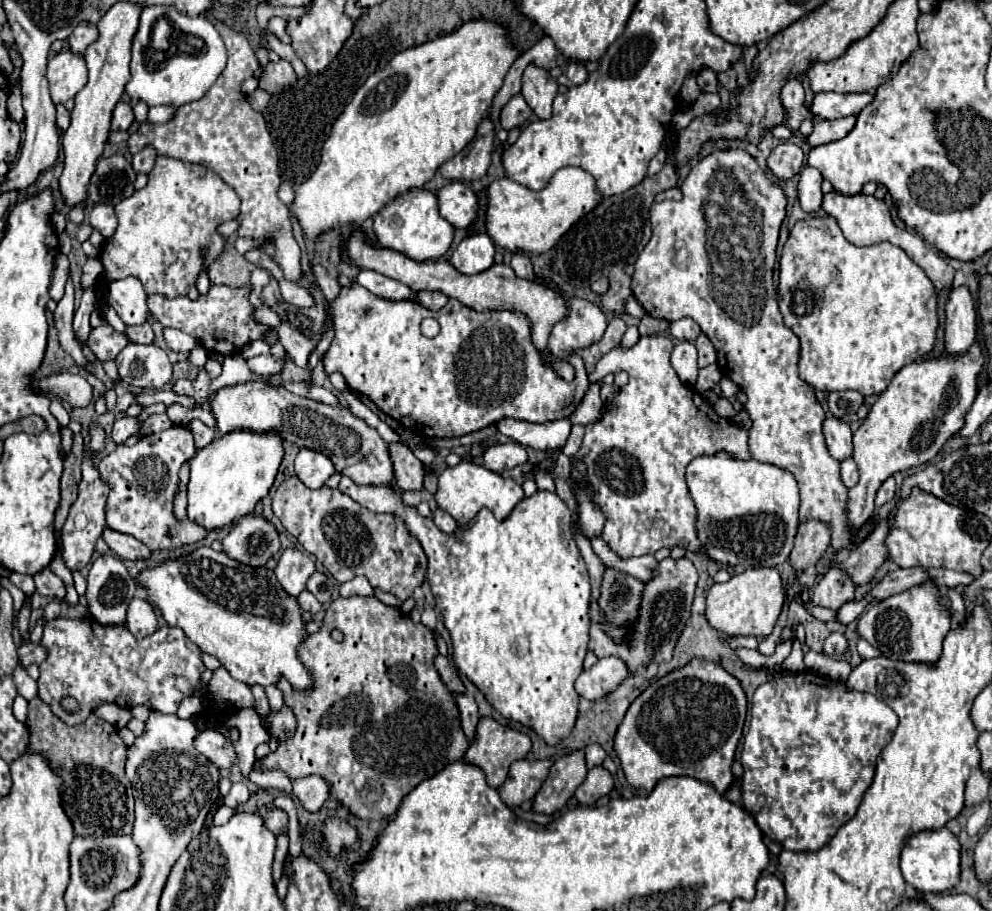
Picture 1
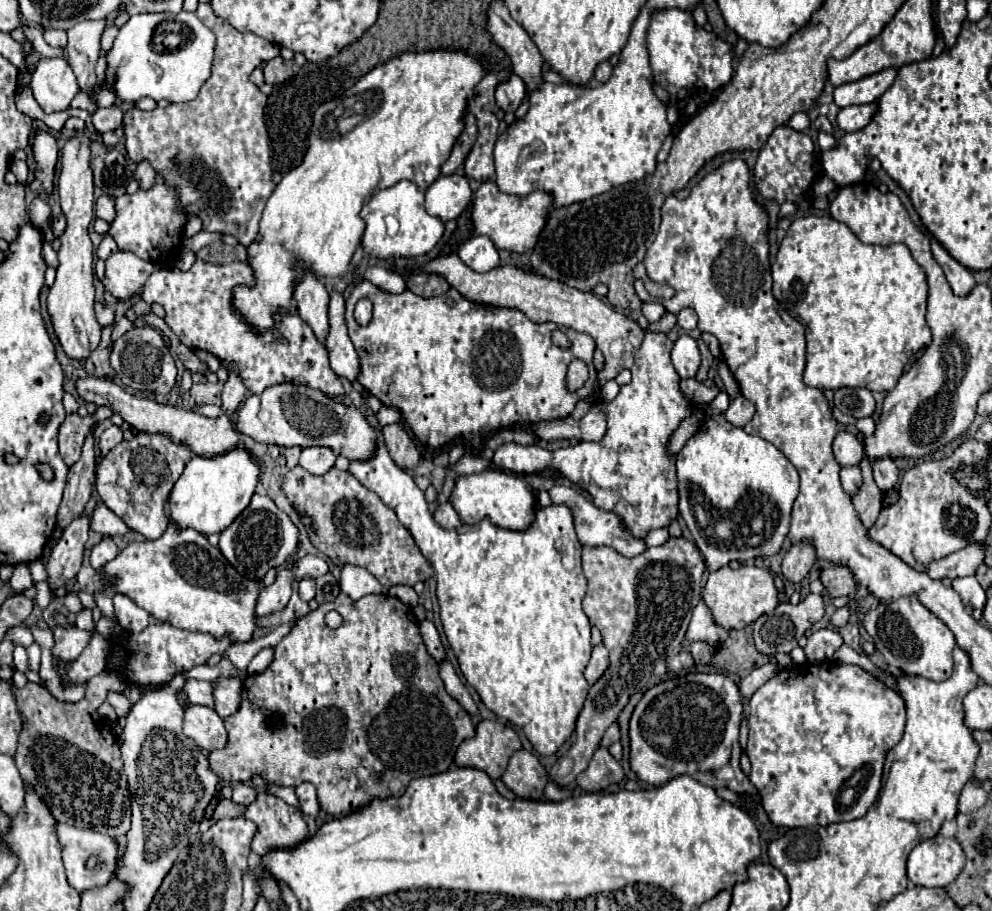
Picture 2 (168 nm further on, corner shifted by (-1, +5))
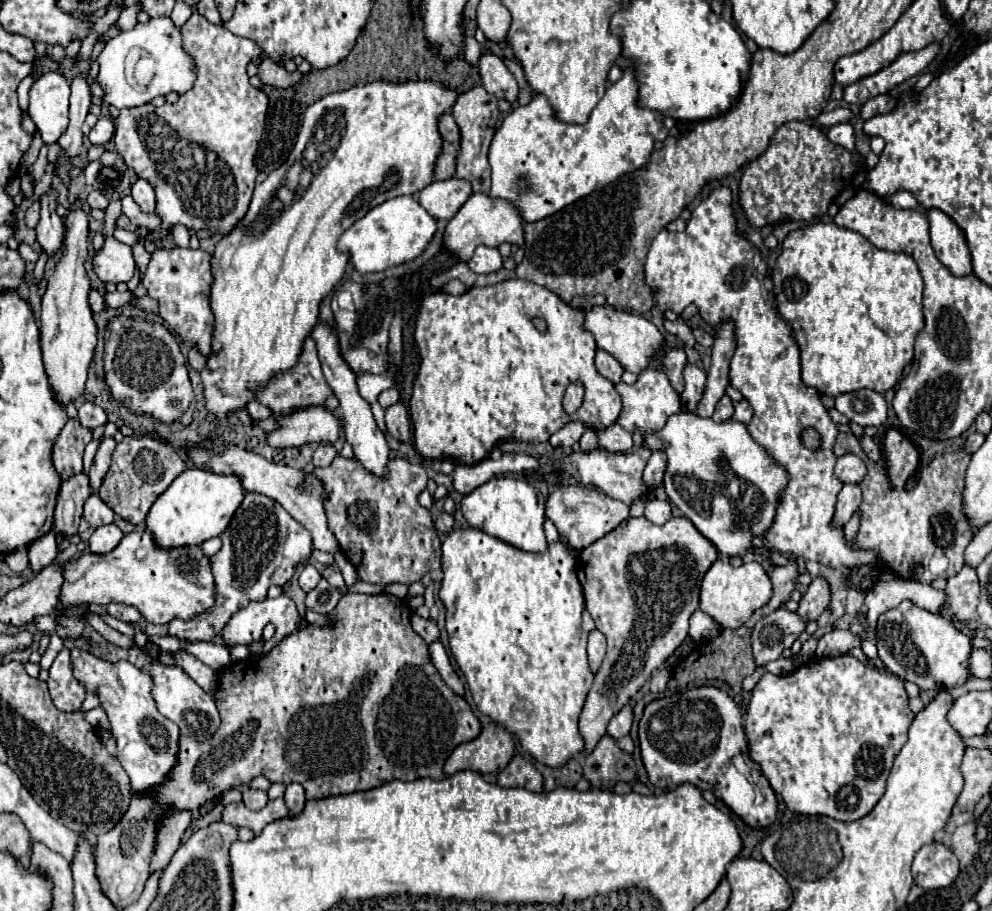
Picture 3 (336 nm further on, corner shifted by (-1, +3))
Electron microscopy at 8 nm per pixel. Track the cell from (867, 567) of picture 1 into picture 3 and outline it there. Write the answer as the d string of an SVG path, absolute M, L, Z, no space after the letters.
M816 578L816 580L812 580L808 592L802 596L796 614L800 618L804 618L806 622L818 620L818 616L826 610L828 602L830 602L830 588L828 588L826 580Z

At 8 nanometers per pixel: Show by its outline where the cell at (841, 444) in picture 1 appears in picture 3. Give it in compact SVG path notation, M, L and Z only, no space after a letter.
M844 454L844 458L838 458L834 474L842 484L860 484L866 476L866 464L854 454Z

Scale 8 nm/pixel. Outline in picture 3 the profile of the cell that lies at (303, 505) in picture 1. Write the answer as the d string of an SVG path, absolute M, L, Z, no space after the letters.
M338 454L328 468L314 468L314 474L324 480L324 486L330 494L326 500L328 526L334 532L336 540L340 542L342 554L356 568L360 580L370 584L380 584L380 586L388 586L392 582L412 584L412 582L418 582L426 572L438 570L442 566L440 564L442 540L434 528L430 512L418 504L418 494L426 490L428 476L420 464L412 464L406 458L390 458L386 468L388 468L386 476L376 476L368 472L360 464L360 460L344 458Z

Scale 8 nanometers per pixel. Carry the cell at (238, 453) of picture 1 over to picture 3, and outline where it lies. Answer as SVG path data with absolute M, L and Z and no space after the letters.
M188 468L152 504L146 516L146 530L154 536L154 544L164 550L198 546L204 540L220 536L226 530L242 498L244 488L236 476L214 474L204 468Z

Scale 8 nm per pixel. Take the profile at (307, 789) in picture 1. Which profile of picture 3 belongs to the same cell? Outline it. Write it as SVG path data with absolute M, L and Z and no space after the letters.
M288 784L286 792L284 792L284 802L292 814L300 814L300 810L304 808L304 802L306 802L304 788L300 784Z

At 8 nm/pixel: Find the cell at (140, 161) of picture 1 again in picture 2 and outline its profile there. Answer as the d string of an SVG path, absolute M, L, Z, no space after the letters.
M142 160L136 166L136 180L140 182L140 188L142 190L148 190L154 184L154 178L156 178L156 170L150 166L148 160Z

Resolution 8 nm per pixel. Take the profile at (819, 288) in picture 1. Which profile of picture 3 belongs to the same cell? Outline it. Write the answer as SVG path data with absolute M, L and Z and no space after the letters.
M834 222L824 224L812 224L806 226L802 230L794 230L786 236L784 244L782 244L782 252L776 260L776 266L772 270L772 284L774 284L774 296L776 296L776 308L778 314L786 320L786 324L790 324L794 340L800 348L800 362L802 362L802 382L806 386L816 388L820 394L826 396L840 396L846 392L854 392L854 390L862 390L862 388L870 388L876 392L886 392L890 388L896 386L896 382L902 378L904 368L912 362L914 358L914 338L918 336L918 332L924 328L924 316L922 316L922 290L924 290L924 282L922 276L918 272L918 266L914 262L912 256L902 254L902 252L886 252L886 250L878 250L874 244L870 244L862 234L854 232L854 230L846 230L836 226Z

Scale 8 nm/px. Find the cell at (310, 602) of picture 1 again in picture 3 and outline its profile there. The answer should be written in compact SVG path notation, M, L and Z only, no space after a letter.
M306 564L304 568L302 568L302 572L300 572L300 576L298 576L298 584L300 584L300 588L304 590L304 592L308 592L308 590L312 590L312 588L316 588L316 584L320 582L320 572L312 566L312 564Z

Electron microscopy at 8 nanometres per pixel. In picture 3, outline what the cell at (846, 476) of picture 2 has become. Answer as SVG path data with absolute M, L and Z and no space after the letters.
M844 486L840 490L840 494L838 494L838 502L836 502L836 512L834 512L834 518L832 518L832 526L842 528L852 518L852 514L858 510L860 502L862 502L860 486Z

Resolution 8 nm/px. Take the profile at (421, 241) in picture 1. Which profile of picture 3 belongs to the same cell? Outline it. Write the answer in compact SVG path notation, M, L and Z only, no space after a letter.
M398 196L372 208L364 218L354 222L338 240L338 250L350 254L354 270L360 274L384 272L386 268L414 260L424 252L436 232L436 220L420 206L414 196Z

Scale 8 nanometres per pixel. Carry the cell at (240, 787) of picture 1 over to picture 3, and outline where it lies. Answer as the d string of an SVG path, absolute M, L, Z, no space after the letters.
M244 788L242 792L244 796L244 804L250 810L262 810L268 804L268 794L264 790L252 790L252 788Z

